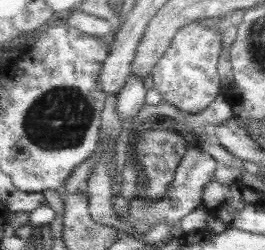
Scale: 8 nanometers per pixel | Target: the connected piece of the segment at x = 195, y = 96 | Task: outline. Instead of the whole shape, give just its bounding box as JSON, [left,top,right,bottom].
[152,21,220,114]

